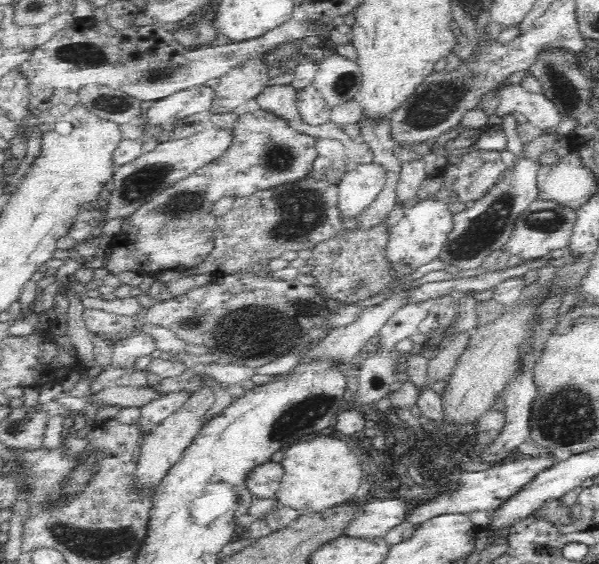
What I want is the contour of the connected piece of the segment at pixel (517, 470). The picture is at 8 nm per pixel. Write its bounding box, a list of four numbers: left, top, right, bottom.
[407,451,559,527]

